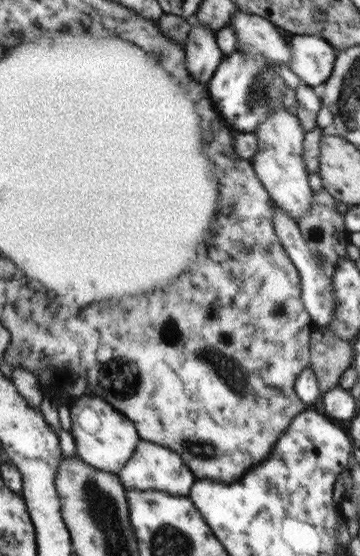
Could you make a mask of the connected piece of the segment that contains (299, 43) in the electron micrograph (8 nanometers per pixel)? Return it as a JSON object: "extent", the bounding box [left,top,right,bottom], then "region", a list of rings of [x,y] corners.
{"extent":[289,35,338,86],"region":[[[295,35],[289,42],[292,50],[290,71],[309,86],[322,85],[332,75],[338,51],[324,38],[313,35]]]}

